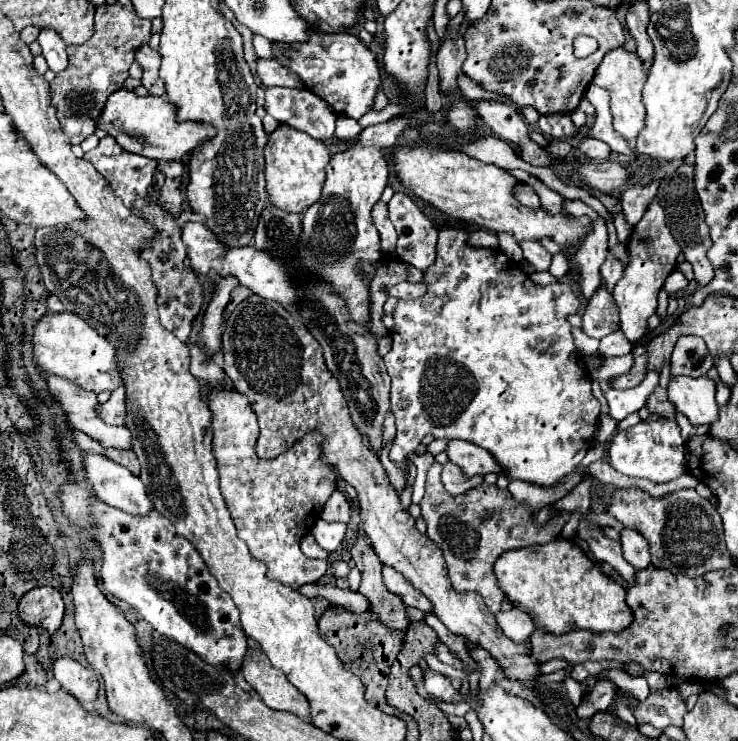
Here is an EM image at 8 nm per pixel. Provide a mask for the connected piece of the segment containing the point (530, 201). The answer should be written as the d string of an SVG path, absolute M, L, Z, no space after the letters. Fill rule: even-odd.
M522 185L518 191L516 191L520 203L526 203L528 207L540 207L540 199L538 195L534 193L534 189L530 185Z

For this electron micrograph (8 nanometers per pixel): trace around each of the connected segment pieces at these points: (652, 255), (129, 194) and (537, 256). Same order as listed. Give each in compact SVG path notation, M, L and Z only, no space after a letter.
M656 201L648 207L644 217L638 221L638 225L632 231L632 237L628 241L628 251L630 251L630 265L624 271L624 277L616 283L616 289L612 291L612 297L620 309L620 329L626 335L630 343L636 343L640 337L646 335L648 331L648 317L656 313L656 297L658 291L664 285L664 279L674 271L676 257L680 253L680 245L672 237L664 211Z
M106 135L104 139L100 139L98 147L90 151L90 163L96 167L96 171L100 175L104 175L104 179L110 183L112 191L122 199L122 203L130 211L134 211L134 203L138 199L148 199L148 189L150 189L150 185L154 181L154 173L156 173L158 161L148 159L148 157L142 157L142 155L128 153L112 137Z
M524 241L524 245L520 245L520 247L524 251L524 259L536 271L548 271L548 267L552 263L552 255L538 241Z

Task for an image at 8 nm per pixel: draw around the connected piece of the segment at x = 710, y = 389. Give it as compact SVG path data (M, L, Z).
M672 377L668 399L676 405L676 411L696 427L712 425L712 421L718 419L714 383L708 377Z

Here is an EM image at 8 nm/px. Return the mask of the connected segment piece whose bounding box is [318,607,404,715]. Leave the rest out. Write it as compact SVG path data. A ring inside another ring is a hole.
M332 607L332 613L324 613L318 621L318 627L320 637L328 641L336 649L344 665L348 665L348 669L352 669L352 673L356 673L360 681L364 681L368 703L380 707L384 713L398 715L398 711L388 705L384 693L388 683L388 671L392 661L396 659L396 653L402 649L404 633L398 635L392 633L392 629L384 629L384 625L380 625L380 621L376 621L376 617L372 617L368 611L362 615L354 615L342 607Z

